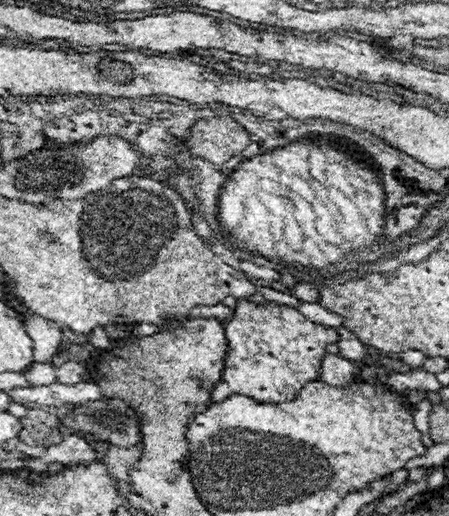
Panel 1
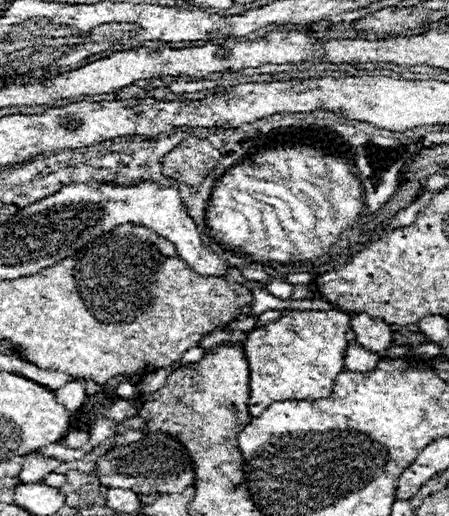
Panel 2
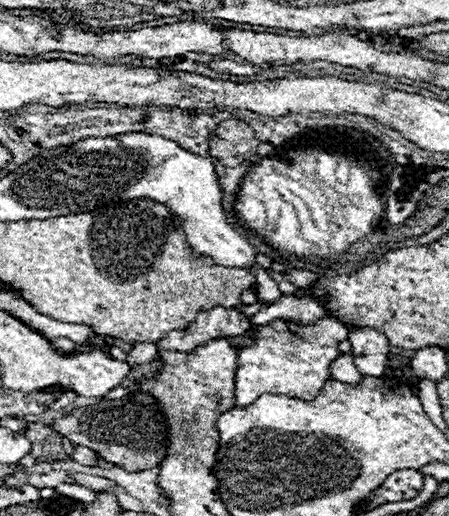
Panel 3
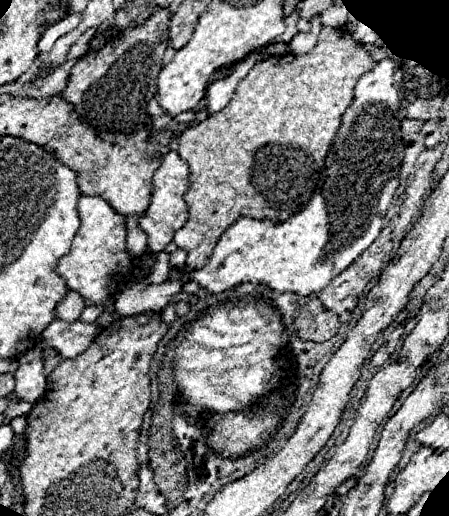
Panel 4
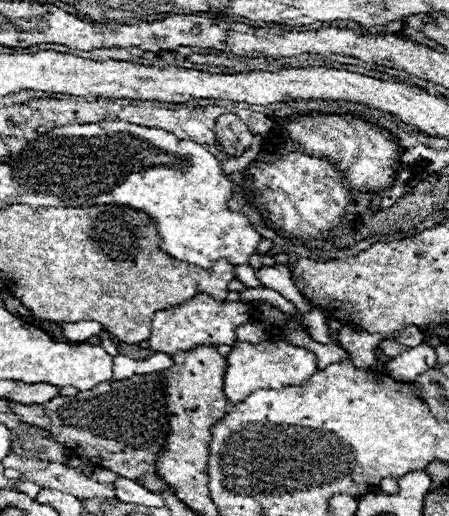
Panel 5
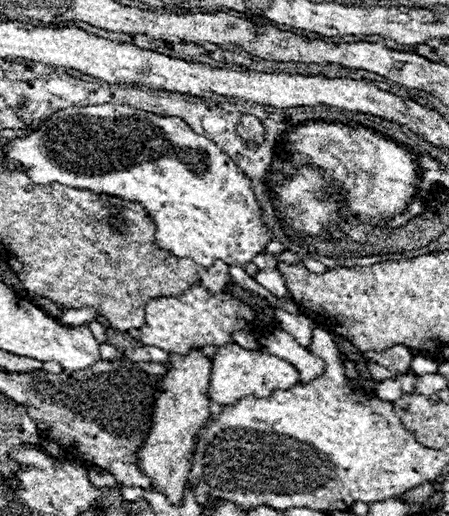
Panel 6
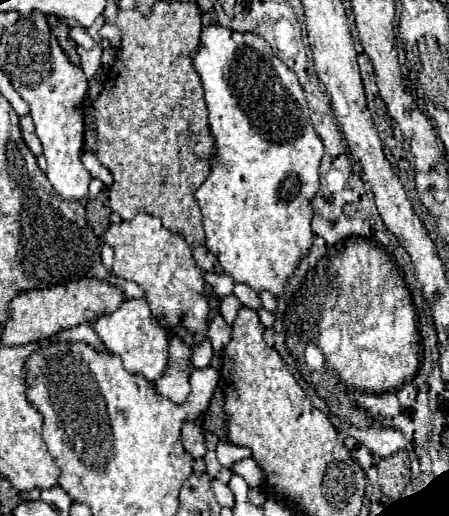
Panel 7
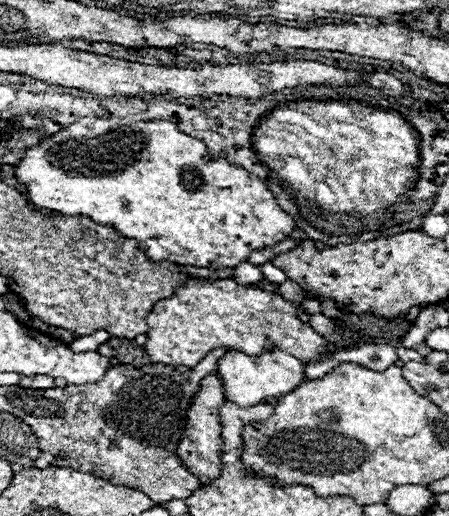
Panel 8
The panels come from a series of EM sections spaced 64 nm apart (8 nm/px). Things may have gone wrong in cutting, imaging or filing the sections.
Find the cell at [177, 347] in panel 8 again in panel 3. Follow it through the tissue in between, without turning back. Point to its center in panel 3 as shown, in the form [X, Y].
[209, 326]

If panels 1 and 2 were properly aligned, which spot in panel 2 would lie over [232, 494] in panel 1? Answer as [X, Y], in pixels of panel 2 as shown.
[292, 502]

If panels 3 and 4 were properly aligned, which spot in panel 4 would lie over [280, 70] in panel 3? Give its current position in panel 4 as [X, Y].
[357, 393]

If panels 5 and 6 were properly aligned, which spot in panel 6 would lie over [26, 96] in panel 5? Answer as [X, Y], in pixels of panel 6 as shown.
[48, 72]

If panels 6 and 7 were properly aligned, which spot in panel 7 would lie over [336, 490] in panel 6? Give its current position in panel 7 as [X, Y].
[86, 475]

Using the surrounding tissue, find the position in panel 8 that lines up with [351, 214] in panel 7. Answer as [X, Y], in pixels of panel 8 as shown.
[237, 125]

